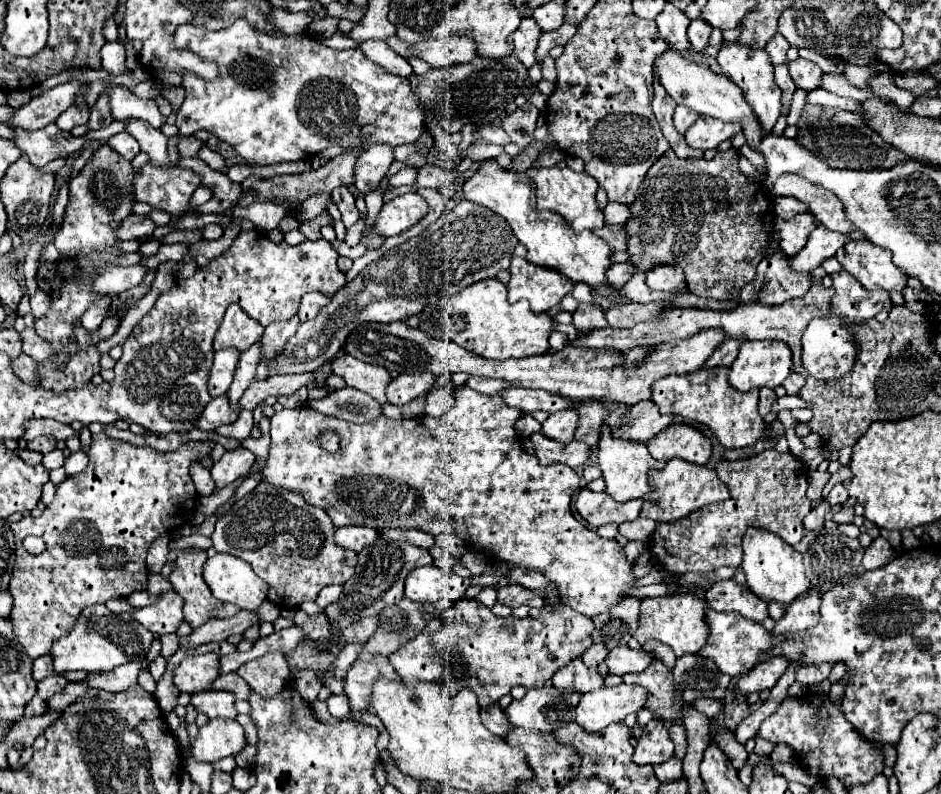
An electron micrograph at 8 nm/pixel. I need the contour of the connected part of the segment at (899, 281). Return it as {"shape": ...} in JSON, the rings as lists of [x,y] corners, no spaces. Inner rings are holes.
{"shape":[[[849,241],[835,257],[867,291],[901,291],[907,285],[907,275],[895,267],[891,255],[869,241]]]}

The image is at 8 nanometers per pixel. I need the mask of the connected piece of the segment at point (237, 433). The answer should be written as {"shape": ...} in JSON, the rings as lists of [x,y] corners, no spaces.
{"shape":[[[241,409],[241,411],[239,411],[239,419],[237,419],[235,423],[227,425],[227,427],[219,427],[219,429],[217,429],[217,433],[225,435],[225,437],[245,439],[245,437],[249,437],[251,429],[253,429],[253,413],[251,413],[251,411]]]}

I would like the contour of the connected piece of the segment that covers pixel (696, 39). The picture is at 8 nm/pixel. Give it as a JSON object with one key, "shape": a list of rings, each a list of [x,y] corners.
{"shape":[[[703,19],[691,21],[687,35],[689,35],[689,41],[691,41],[693,51],[703,51],[707,47],[707,39],[711,35],[711,29],[713,27],[709,27],[709,23],[705,23]]]}

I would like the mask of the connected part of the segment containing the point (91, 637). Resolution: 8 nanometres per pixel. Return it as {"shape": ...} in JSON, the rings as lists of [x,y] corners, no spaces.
{"shape":[[[89,605],[77,617],[77,623],[69,629],[69,635],[53,641],[49,649],[53,657],[53,667],[57,673],[65,671],[111,671],[117,665],[127,661],[143,661],[149,645],[153,641],[153,633],[147,631],[141,623],[137,623],[131,613],[111,613],[105,605]]]}

